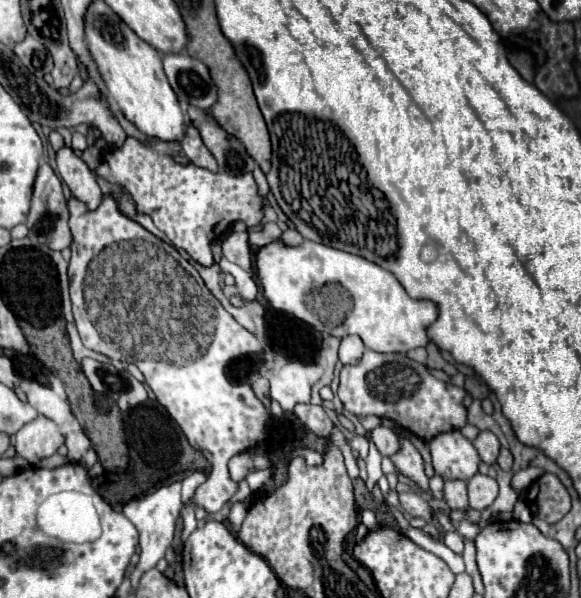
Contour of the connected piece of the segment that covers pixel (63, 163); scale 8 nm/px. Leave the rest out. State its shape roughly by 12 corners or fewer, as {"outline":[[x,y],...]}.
{"outline":[[72,148],[56,152],[62,180],[78,200],[96,208],[102,192],[94,172]]}

